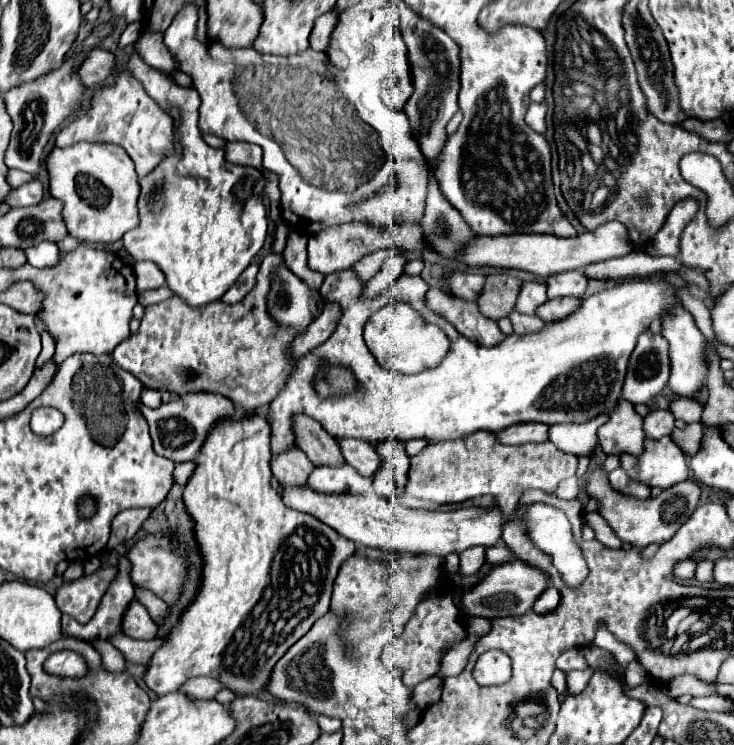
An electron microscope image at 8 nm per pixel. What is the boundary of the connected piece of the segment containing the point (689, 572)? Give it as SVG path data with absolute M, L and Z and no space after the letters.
M681 561L681 563L675 565L673 575L679 577L679 579L693 579L695 577L695 567L697 567L695 561Z

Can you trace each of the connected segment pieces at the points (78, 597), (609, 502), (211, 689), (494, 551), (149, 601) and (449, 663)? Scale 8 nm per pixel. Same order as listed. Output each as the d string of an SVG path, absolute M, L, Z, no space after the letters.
M119 563L115 565L105 565L93 575L83 575L75 581L63 581L61 587L55 591L55 603L57 609L81 625L89 623L93 615L97 613L99 601L109 589L109 585L117 579L119 573Z
M595 469L587 483L585 483L585 491L589 495L589 499L595 499L599 505L599 515L607 521L607 525L615 531L615 535L635 547L647 547L651 543L663 545L667 539L671 539L677 529L687 521L687 517L691 517L691 513L695 511L697 503L699 503L699 495L701 495L701 487L699 483L695 483L693 479L687 479L683 483L677 483L669 489L663 489L663 493L659 497L649 497L639 501L637 497L627 497L625 493L617 493L615 489L611 489L611 483L607 479L607 473L603 469Z
M197 677L197 679L189 679L185 685L181 685L179 693L191 697L191 699L213 699L215 693L223 689L223 685L215 679L207 679L207 677Z
M495 545L489 549L489 565L497 567L497 565L503 565L511 559L511 551L507 551L503 545Z
M135 589L135 597L137 597L137 601L139 601L139 603L143 603L143 605L147 607L147 611L149 611L151 619L153 619L157 625L161 625L161 623L167 619L167 615L169 615L167 605L163 605L163 601L161 601L159 597L155 597L151 591Z
M457 645L447 657L443 657L441 662L441 671L439 671L439 677L445 678L449 676L455 676L467 663L467 657L471 653L471 645Z

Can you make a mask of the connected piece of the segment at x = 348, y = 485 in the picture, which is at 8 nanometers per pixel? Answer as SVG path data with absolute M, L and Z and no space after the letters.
M343 463L335 469L315 467L307 485L319 493L367 493L371 489L371 479L361 477L349 463Z

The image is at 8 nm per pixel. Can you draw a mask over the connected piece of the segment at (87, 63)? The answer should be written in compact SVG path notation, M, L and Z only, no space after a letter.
M91 49L83 63L79 65L79 77L81 83L87 87L95 87L95 85L103 85L107 81L107 77L111 75L111 69L115 65L115 57L113 53L105 51L105 49Z

